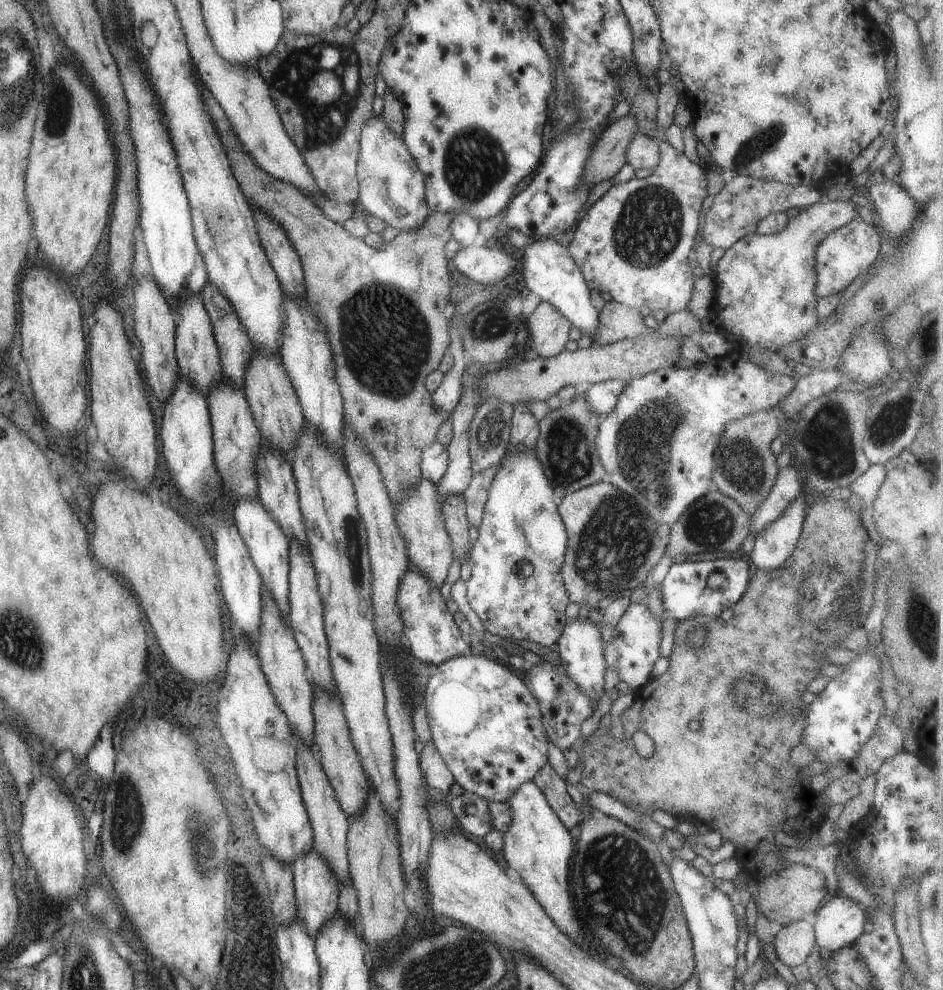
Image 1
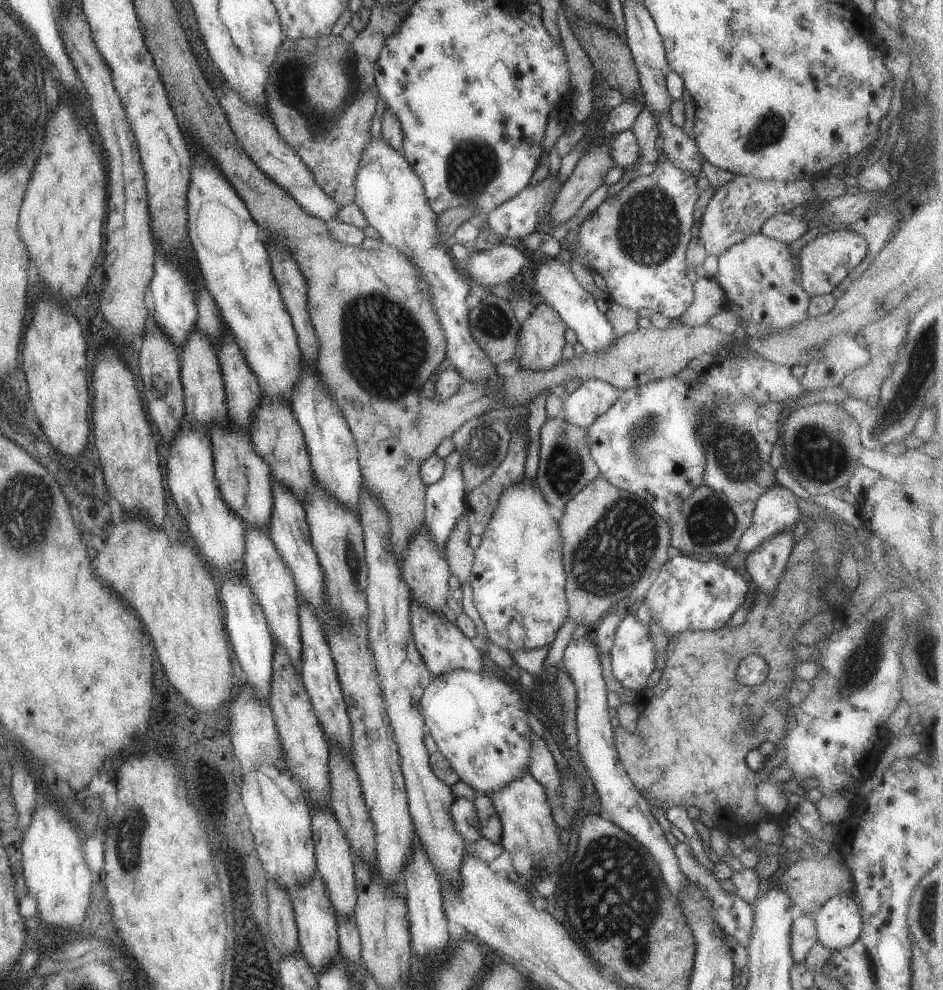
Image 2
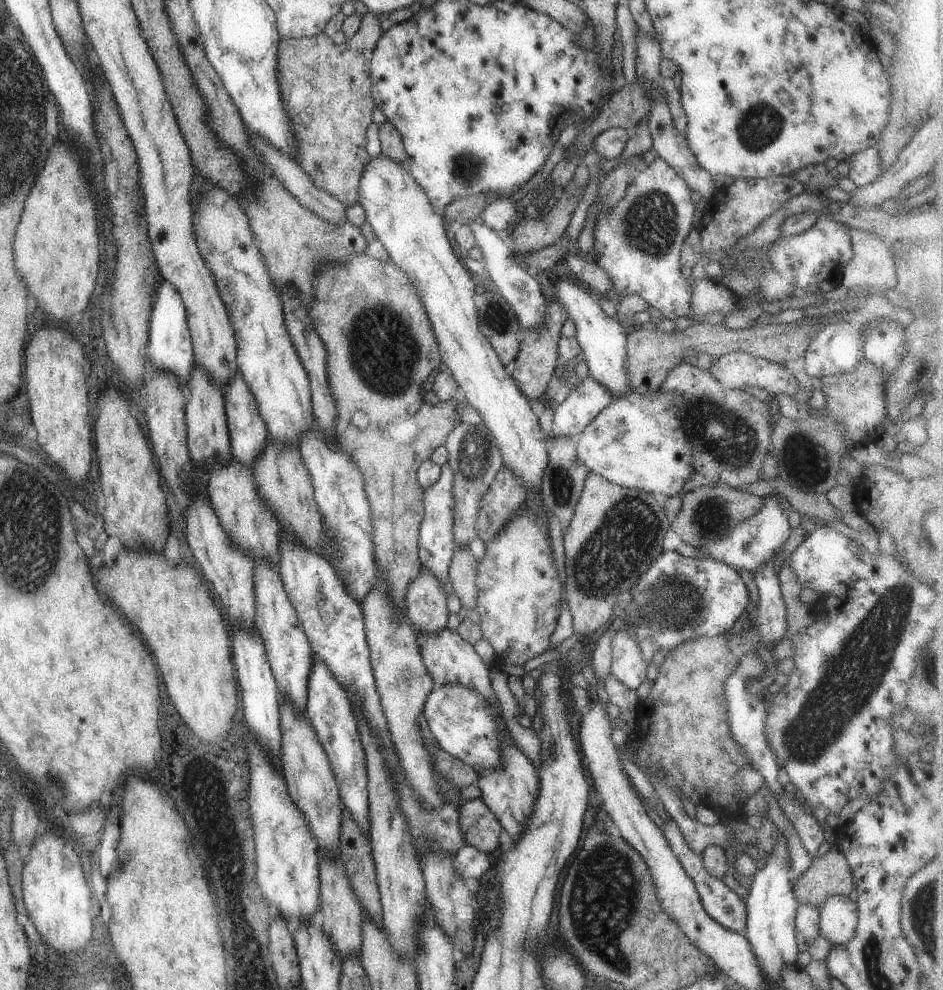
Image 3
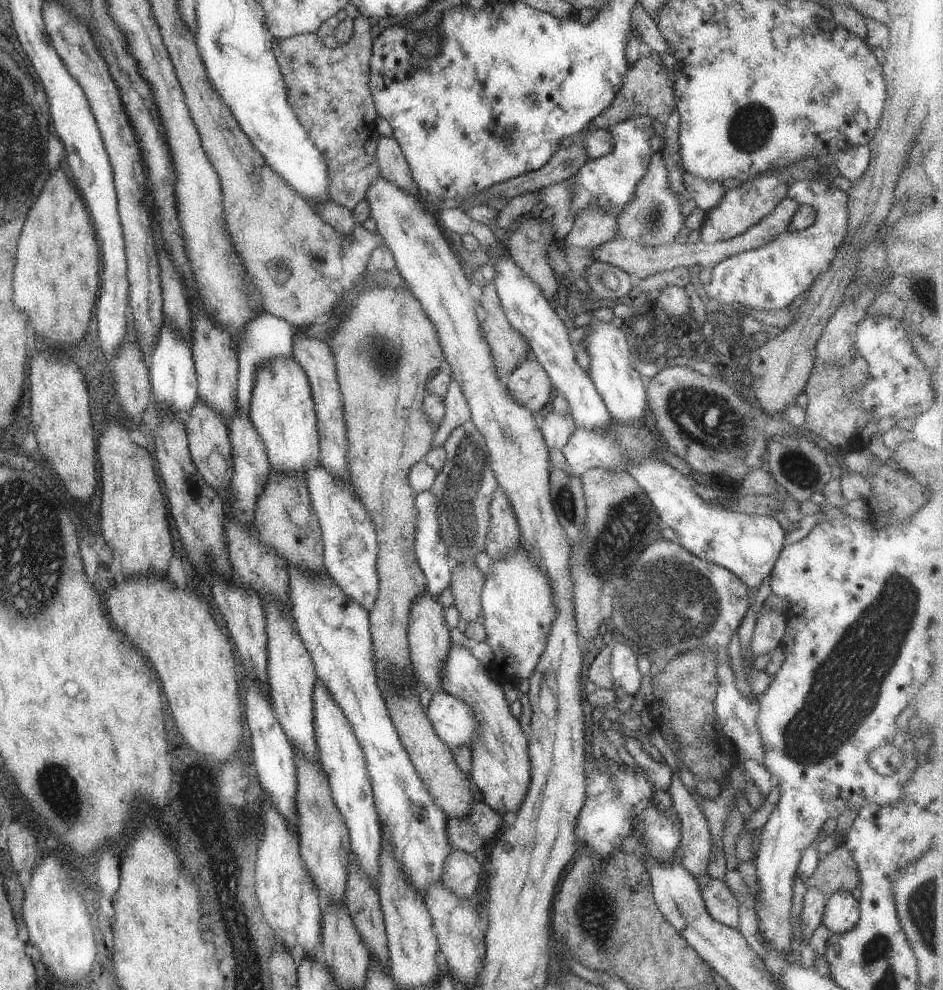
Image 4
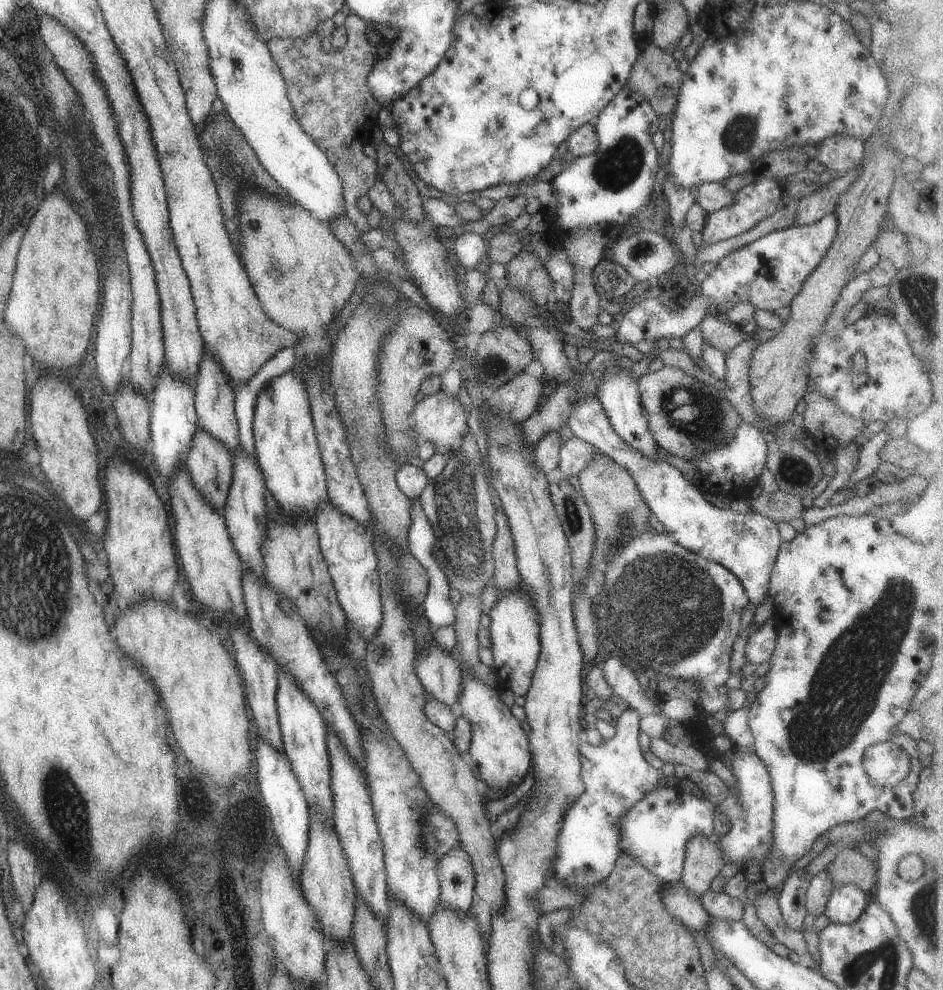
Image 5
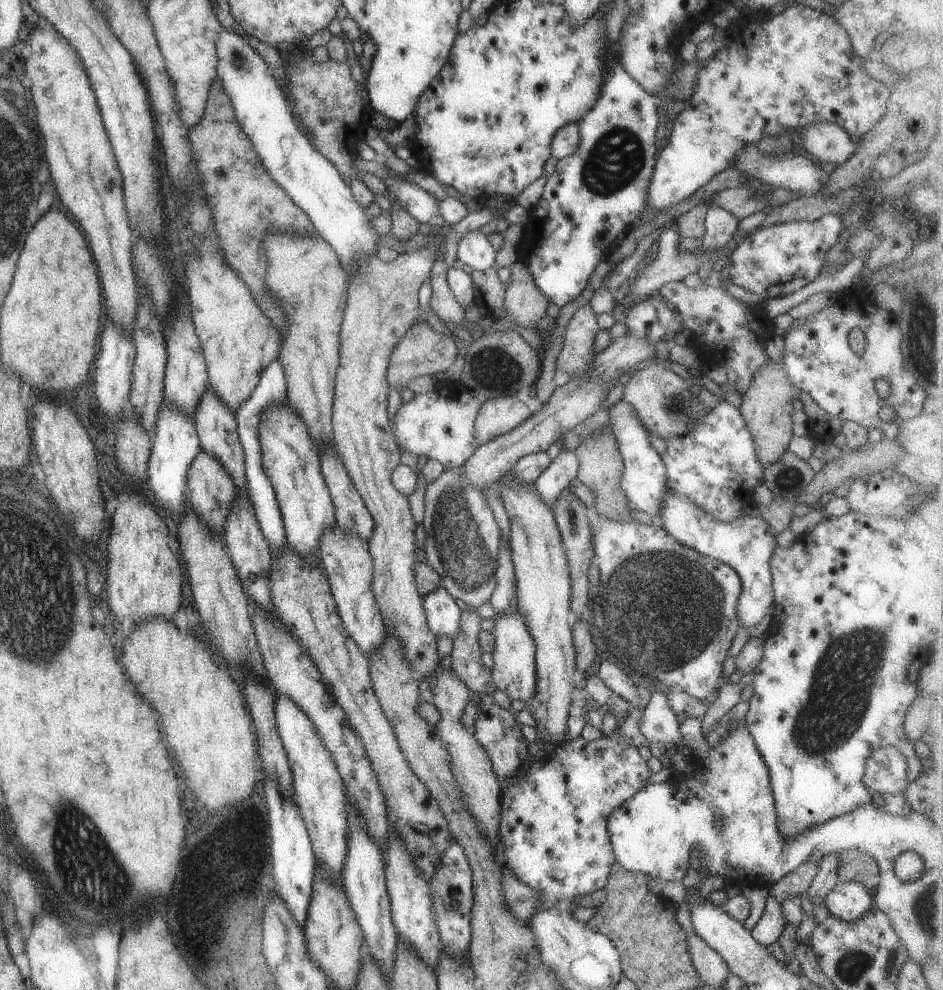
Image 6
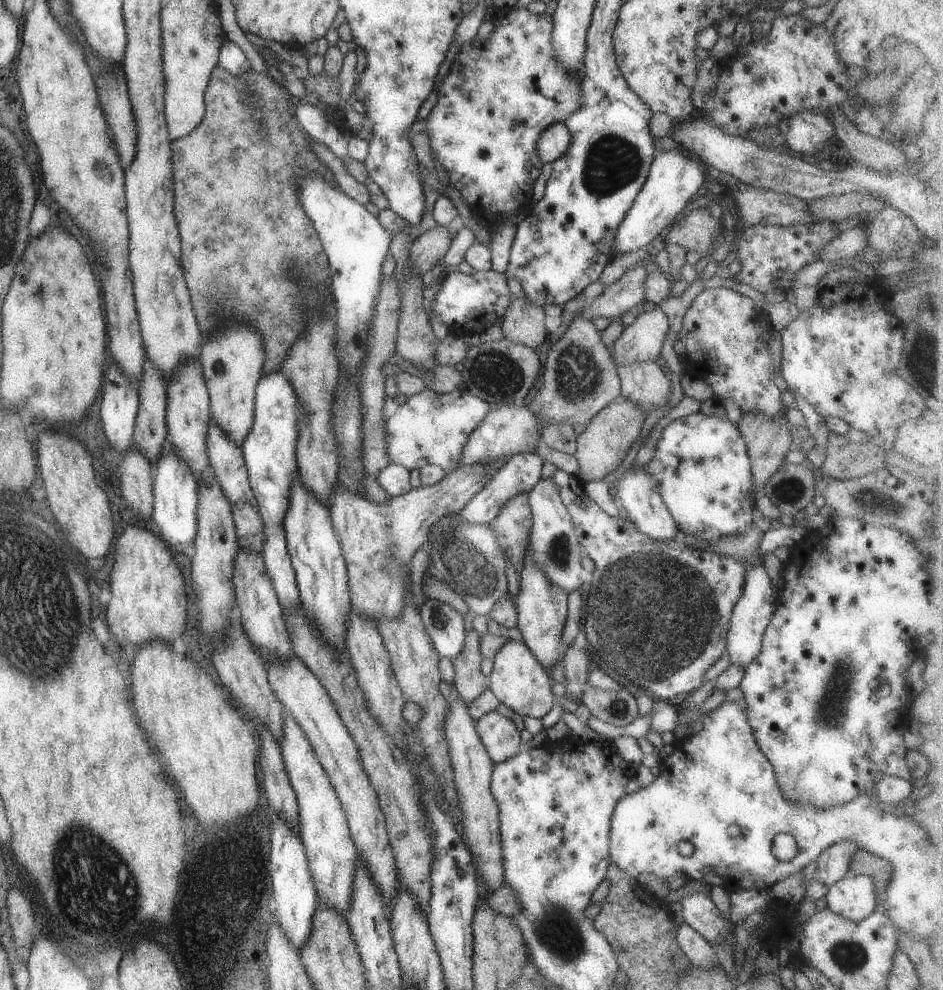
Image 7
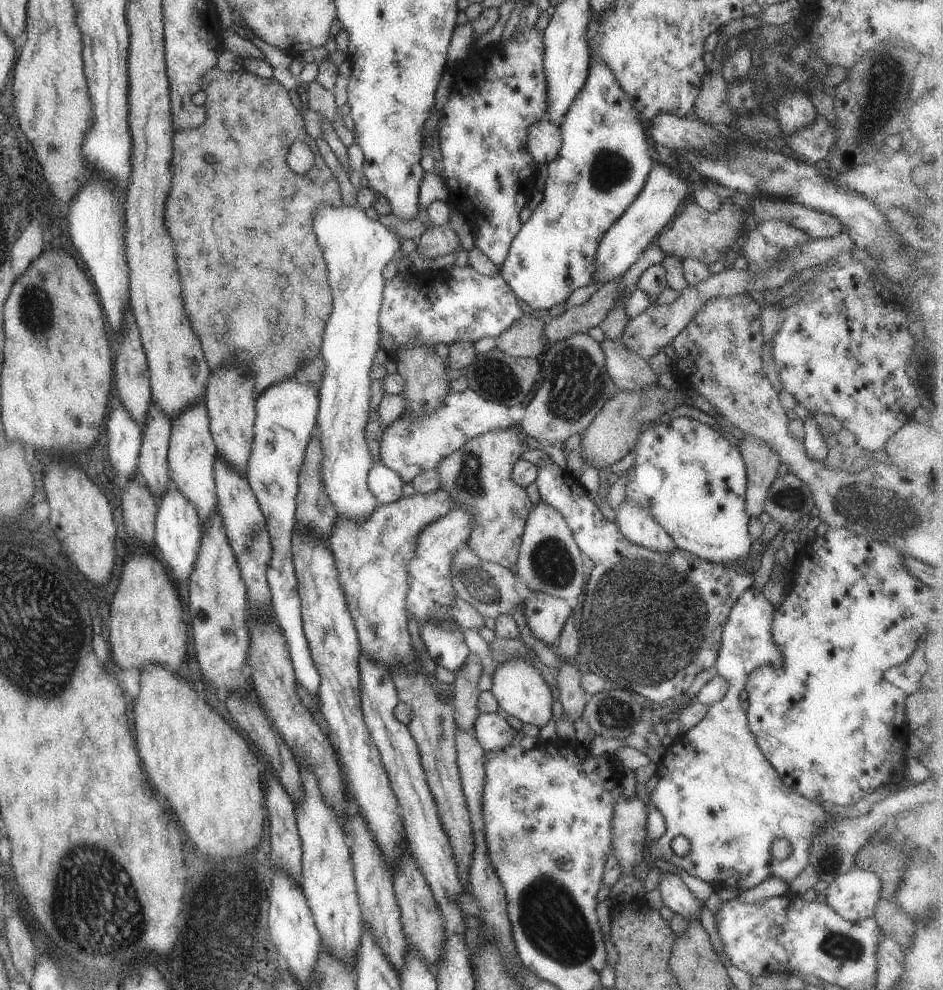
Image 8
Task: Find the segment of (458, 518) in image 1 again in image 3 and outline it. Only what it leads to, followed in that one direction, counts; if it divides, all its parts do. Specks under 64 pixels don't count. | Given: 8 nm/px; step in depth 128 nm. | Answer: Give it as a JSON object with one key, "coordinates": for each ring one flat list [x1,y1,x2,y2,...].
{"coordinates":[[468,546,456,547,449,566,448,579,452,582,454,594,458,596,461,606,468,610,477,610,476,570,478,560,470,553]]}

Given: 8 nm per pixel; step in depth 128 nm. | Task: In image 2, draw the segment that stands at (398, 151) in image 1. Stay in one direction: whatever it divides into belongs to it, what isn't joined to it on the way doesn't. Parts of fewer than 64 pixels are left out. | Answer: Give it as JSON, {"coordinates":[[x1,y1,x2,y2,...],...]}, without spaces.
{"coordinates":[[374,136,368,142,362,152,360,164,355,182,355,203,370,226,378,230,381,240,404,254,420,270,420,276,430,286,430,300,433,300,438,322,446,338,445,358,450,362,450,368,456,370,461,378,474,384,496,380,499,374,495,365,488,360,480,344,472,338,470,309,466,303,470,286,456,270,456,260,452,260,452,254,446,249,446,245,439,243,438,215,428,204,421,178,406,162,403,152,396,152,381,136]]}

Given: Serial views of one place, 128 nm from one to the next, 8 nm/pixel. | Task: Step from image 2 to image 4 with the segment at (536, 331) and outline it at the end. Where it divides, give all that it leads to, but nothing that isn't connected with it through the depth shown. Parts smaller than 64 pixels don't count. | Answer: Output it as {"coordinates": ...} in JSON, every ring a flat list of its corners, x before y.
{"coordinates":[[528,350,526,359,510,373,505,386,508,386,512,400,526,406,532,413,548,409,555,395,550,377,536,360,532,350]]}

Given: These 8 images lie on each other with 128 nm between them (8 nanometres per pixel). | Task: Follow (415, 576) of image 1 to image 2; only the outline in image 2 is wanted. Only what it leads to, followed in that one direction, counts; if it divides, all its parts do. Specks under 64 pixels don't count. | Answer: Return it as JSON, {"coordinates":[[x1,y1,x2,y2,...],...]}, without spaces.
{"coordinates":[[414,598,410,600,410,616,412,625,412,634,414,644,424,664,434,677,448,674,452,670,472,670,472,672,481,672,485,670,483,653,477,648,475,640,469,639,454,622,446,618,445,611,432,612,424,606,420,606,418,602,414,602]]}

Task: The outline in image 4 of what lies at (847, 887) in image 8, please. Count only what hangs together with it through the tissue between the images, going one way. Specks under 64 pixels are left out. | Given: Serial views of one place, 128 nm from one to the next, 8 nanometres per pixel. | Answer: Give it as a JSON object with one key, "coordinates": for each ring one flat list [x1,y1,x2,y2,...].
{"coordinates":[[837,890,825,904,823,923,833,934,846,934,856,926,859,919,857,893]]}

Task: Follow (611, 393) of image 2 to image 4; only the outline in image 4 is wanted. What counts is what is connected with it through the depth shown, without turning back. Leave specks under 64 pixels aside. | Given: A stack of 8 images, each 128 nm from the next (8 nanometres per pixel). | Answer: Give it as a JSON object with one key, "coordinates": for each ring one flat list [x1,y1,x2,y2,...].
{"coordinates":[[548,408,544,411,545,418,541,424,542,434,544,434,544,442,548,446,548,450,556,448,557,451,562,451,563,446,568,442,571,433,578,426,572,418,572,414,568,411,567,414,561,414]]}

